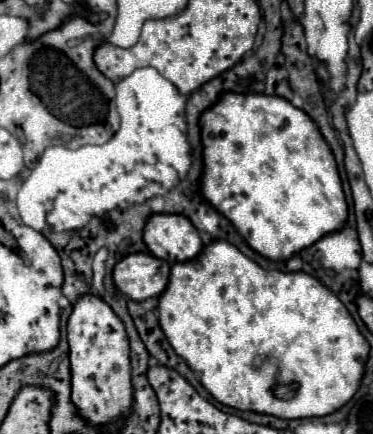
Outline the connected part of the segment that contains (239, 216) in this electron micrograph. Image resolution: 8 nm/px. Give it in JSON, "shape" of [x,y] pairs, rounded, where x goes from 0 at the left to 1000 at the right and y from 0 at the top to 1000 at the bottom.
{"shape":[[[609,212],[539,263],[534,295],[544,332],[544,456],[625,512],[684,581],[727,599],[764,599],[834,567],[855,544],[898,535],[930,507],[930,465],[887,341],[845,281],[775,230],[716,217]]]}

